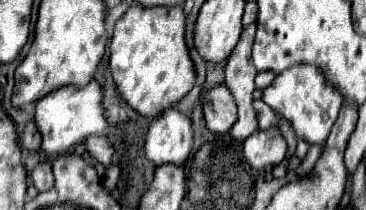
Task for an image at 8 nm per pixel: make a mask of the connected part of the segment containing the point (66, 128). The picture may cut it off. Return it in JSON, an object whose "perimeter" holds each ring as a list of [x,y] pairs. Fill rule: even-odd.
{"perimeter":[[[91,80],[87,86],[63,86],[53,90],[51,94],[43,96],[35,104],[35,124],[43,136],[43,152],[49,156],[65,154],[73,146],[81,144],[87,136],[107,136],[109,122],[103,108],[103,92],[97,80]]]}

